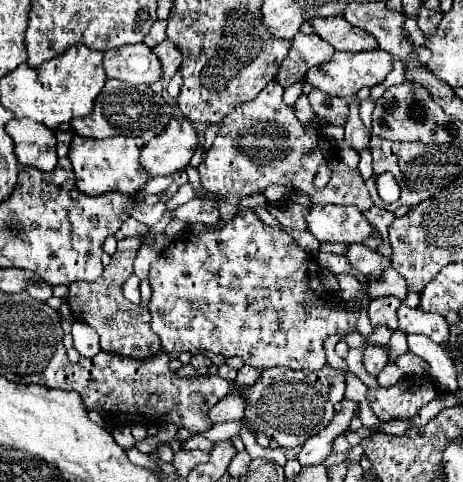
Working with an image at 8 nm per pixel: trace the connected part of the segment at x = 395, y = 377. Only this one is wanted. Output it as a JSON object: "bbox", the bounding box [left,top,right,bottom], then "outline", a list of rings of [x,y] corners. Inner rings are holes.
{"bbox":[376,362,404,388],"outline":[[[388,362],[386,364],[386,368],[376,376],[378,378],[378,382],[380,382],[380,386],[384,386],[384,388],[390,388],[390,386],[394,386],[394,384],[398,384],[402,378],[404,378],[404,372],[396,366],[396,364],[392,364],[392,362]]]}

